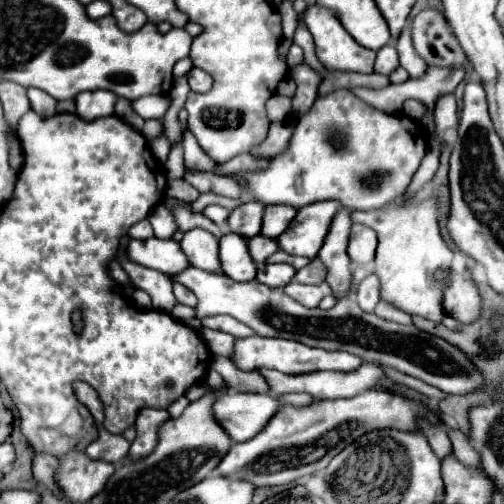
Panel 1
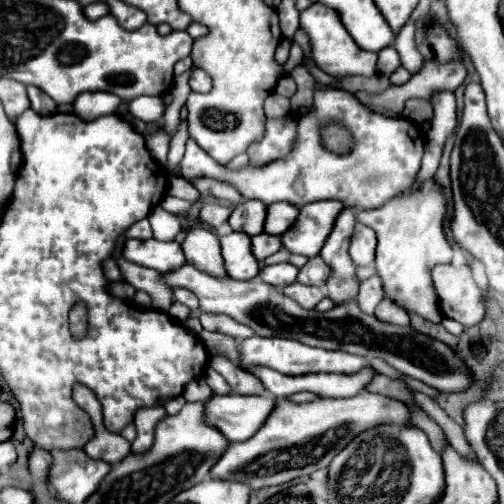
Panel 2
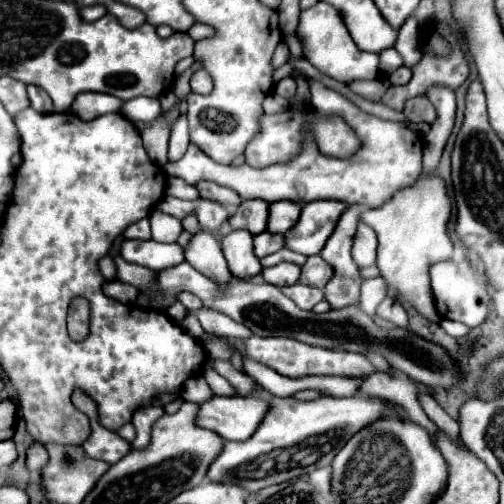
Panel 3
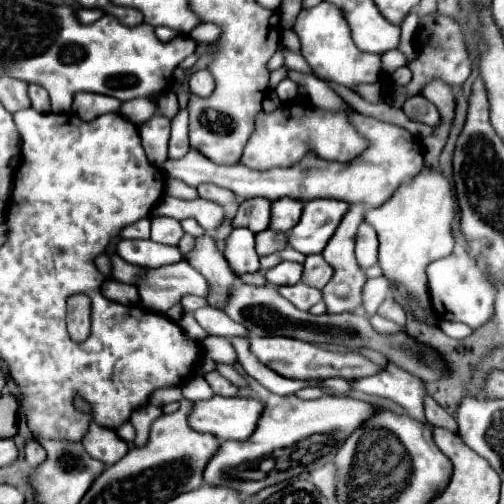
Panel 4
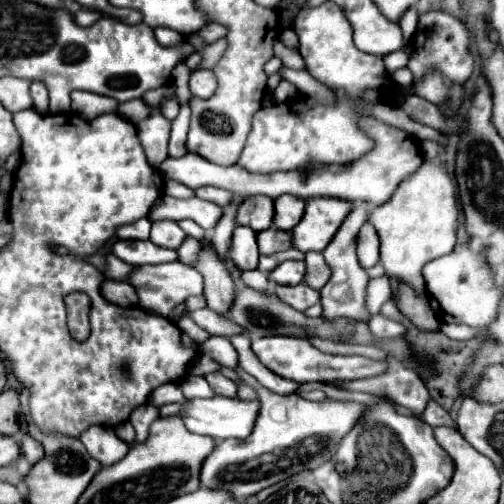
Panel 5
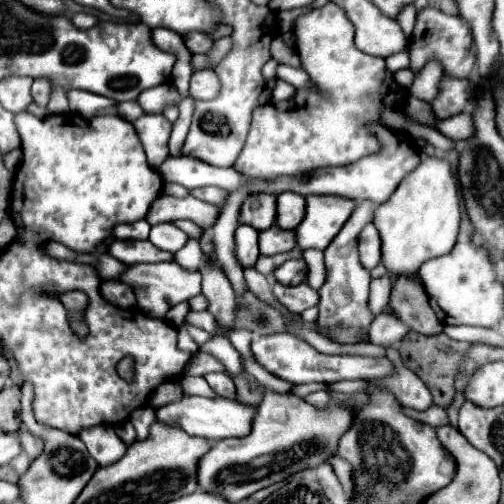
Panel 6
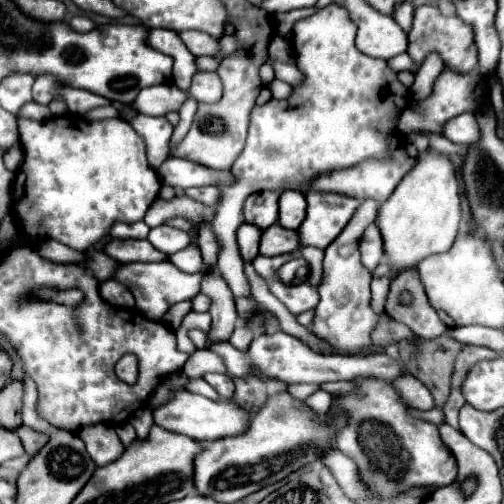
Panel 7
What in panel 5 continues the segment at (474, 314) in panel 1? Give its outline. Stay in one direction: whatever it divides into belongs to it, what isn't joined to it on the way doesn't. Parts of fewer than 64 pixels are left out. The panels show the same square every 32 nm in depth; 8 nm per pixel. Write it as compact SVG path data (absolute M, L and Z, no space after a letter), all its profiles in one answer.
M462 246L462 250L458 252L428 262L424 266L424 278L432 310L434 310L434 298L450 306L450 312L436 312L436 318L440 322L460 322L472 328L484 328L496 320L500 288L494 284L494 274L492 270L488 270L488 264L468 246Z

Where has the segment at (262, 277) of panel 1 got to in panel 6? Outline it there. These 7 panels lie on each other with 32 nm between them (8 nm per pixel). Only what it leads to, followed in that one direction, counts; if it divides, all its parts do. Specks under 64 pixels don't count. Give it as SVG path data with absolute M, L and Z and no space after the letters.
M288 260L272 272L272 278L280 284L296 286L306 280L306 262L304 260Z

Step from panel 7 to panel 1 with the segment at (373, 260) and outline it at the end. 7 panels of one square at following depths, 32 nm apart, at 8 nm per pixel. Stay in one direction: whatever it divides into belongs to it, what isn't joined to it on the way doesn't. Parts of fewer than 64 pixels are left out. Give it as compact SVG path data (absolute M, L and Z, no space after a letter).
M352 224L348 256L356 264L368 264L374 260L376 252L376 232L362 224Z

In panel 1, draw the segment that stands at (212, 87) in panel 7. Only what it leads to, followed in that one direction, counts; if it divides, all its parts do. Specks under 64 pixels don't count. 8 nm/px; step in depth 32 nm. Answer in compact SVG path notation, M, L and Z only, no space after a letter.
M192 68L188 72L188 84L192 92L208 92L212 88L212 82L214 82L212 76L202 68Z

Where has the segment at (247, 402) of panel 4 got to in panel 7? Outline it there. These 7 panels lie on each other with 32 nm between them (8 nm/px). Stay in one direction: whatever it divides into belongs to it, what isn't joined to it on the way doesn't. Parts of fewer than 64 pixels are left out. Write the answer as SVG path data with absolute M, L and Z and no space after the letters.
M178 392L174 400L152 408L154 412L154 422L160 424L162 428L168 428L172 432L184 432L190 438L196 440L220 440L228 436L240 436L248 430L250 422L250 412L232 400L210 400L204 396L192 396L186 392Z

